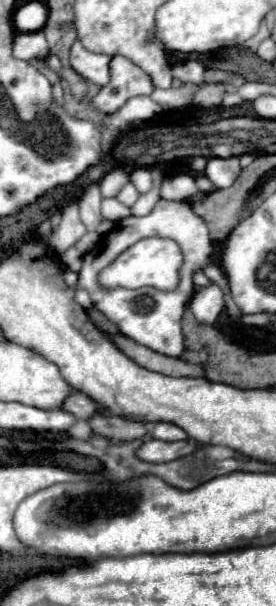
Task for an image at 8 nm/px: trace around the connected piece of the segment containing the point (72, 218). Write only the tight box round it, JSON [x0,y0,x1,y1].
[50,201,86,253]

